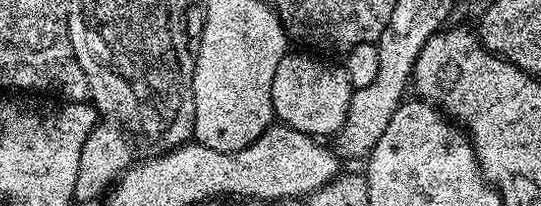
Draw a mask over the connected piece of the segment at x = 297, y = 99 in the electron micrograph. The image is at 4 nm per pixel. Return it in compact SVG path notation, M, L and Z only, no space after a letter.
M308 51L285 53L272 84L272 112L283 124L317 139L331 138L346 123L350 99L354 92L343 64L331 65L319 61L319 56Z

